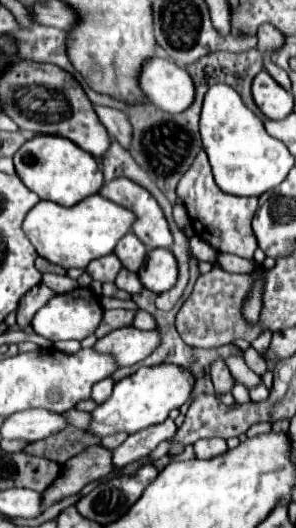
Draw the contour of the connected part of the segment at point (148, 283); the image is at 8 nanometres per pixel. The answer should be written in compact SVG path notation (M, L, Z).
M151 249L149 259L145 259L145 265L137 275L145 289L153 293L169 291L177 283L177 259L169 249Z

